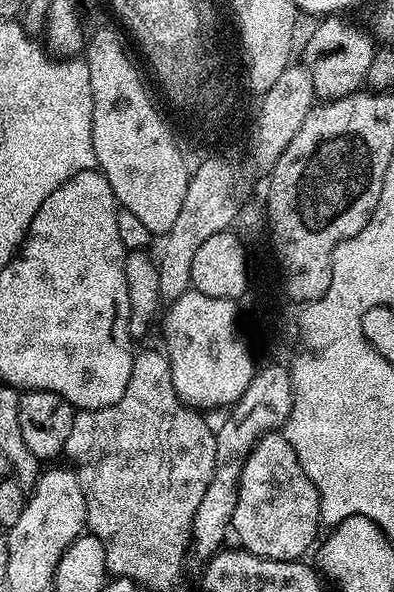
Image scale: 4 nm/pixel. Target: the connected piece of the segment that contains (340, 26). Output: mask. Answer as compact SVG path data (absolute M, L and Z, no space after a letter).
M326 17L322 23L306 39L306 48L302 51L301 62L304 64L306 72L312 77L314 94L319 100L329 101L339 99L344 95L351 95L359 90L366 82L368 65L372 65L372 57L376 50L376 39L369 30L361 31L358 27L353 27L350 23L345 23L342 17Z

